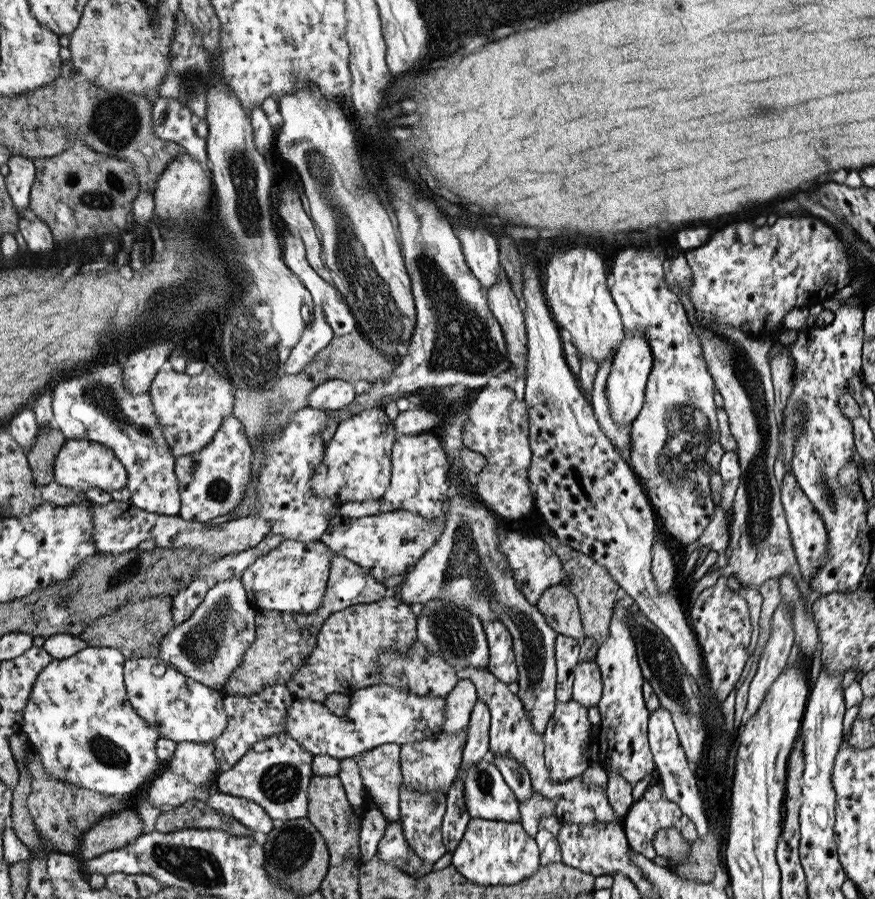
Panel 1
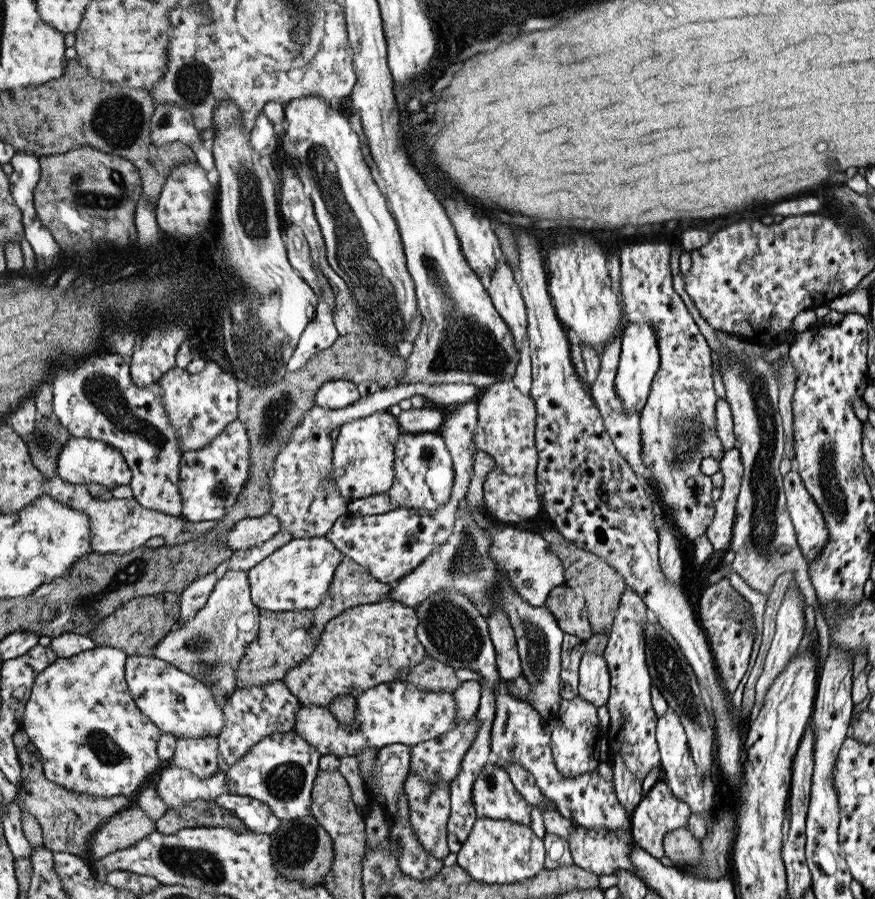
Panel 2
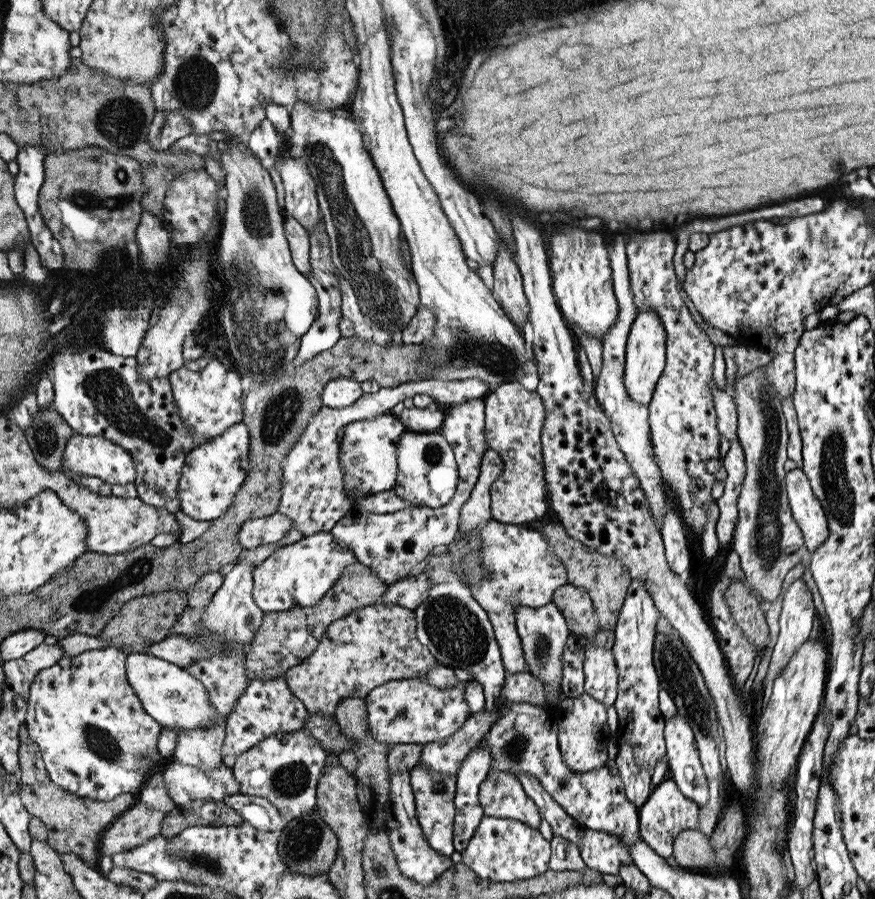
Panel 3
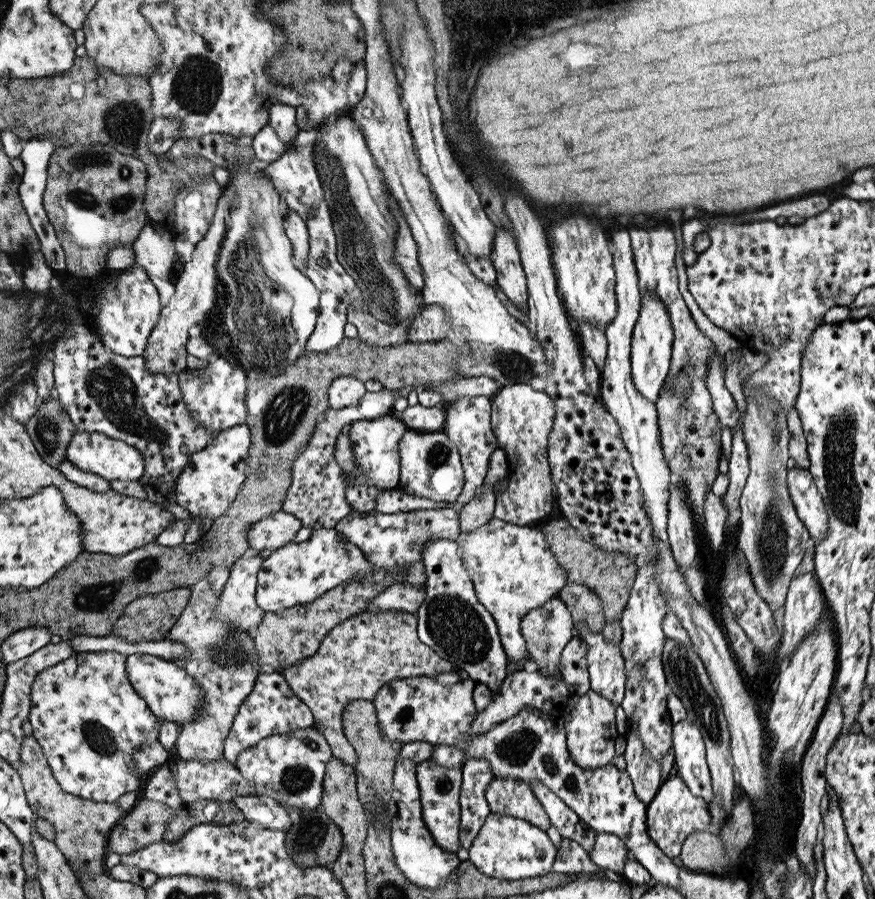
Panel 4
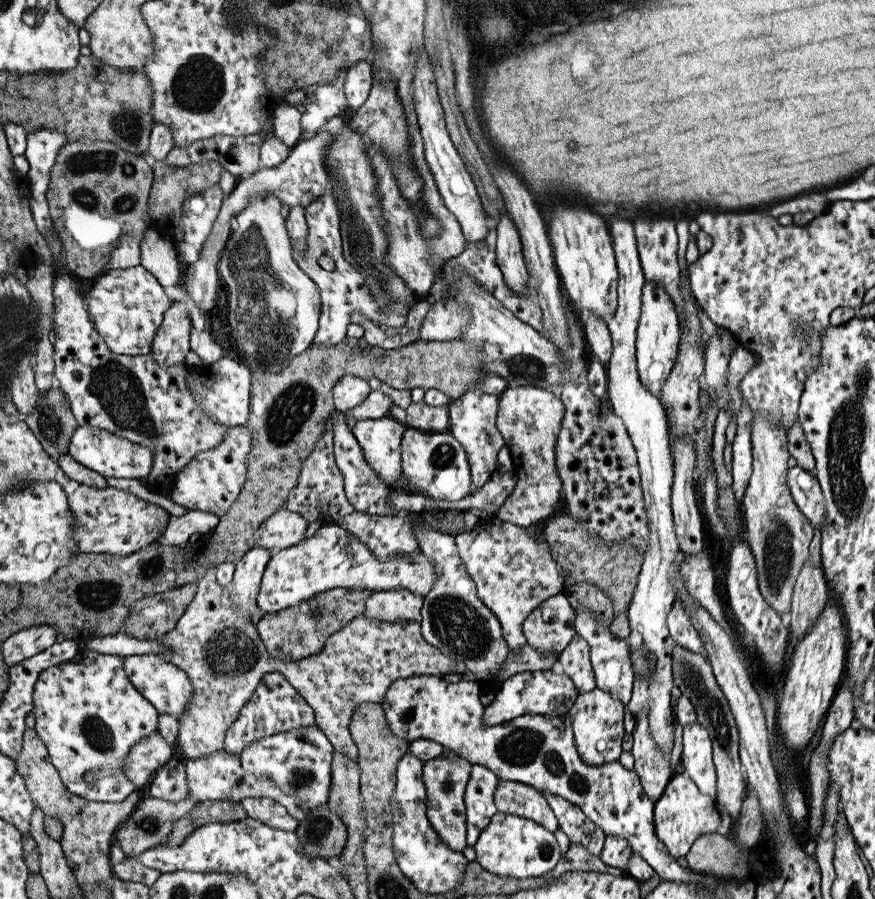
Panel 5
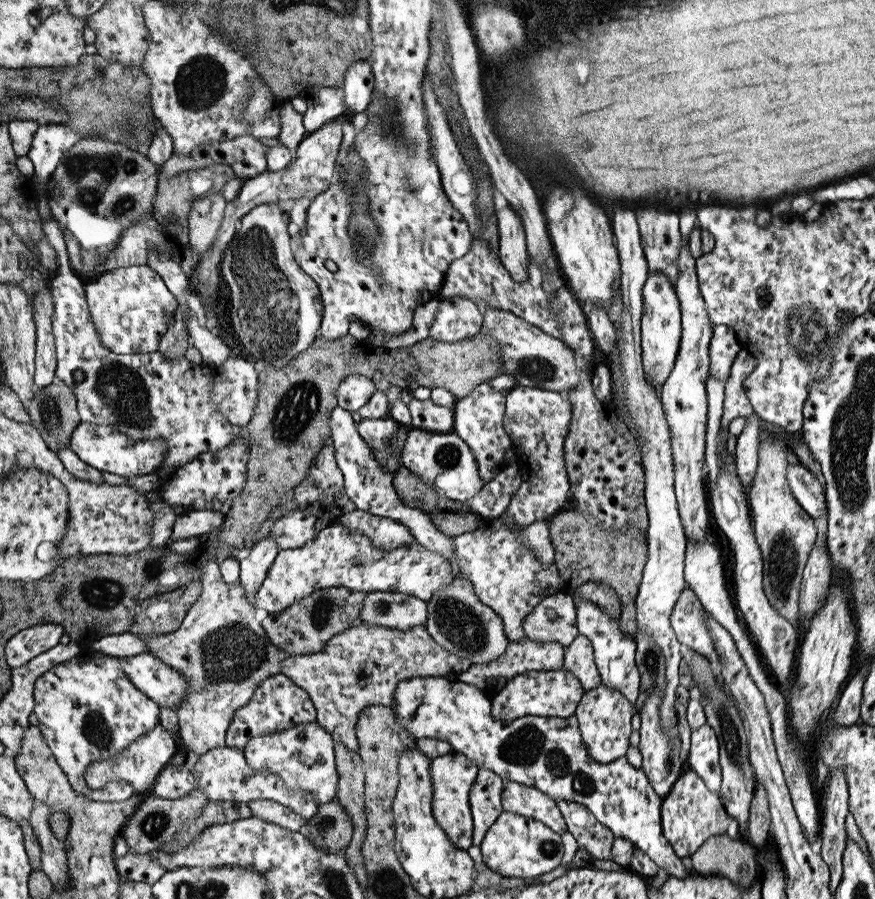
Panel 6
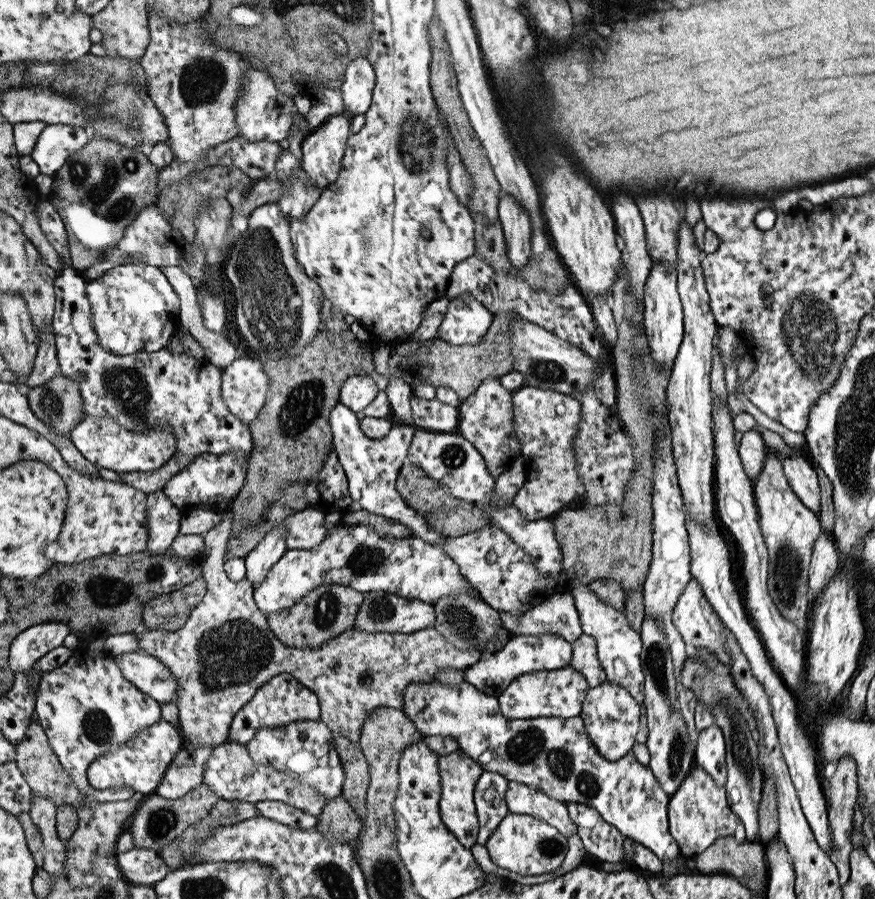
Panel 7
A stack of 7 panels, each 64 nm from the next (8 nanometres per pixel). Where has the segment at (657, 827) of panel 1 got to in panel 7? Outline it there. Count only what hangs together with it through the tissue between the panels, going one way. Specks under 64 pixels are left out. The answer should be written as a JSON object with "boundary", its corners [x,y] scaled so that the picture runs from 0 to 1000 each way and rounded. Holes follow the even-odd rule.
{"boundary":[[[792,854],[776,872],[776,879],[771,879],[765,888],[765,928],[769,928],[774,941],[778,941],[776,954],[801,952],[801,948],[813,943],[819,934],[838,930],[842,917],[847,917],[847,912],[842,912],[838,901],[831,897],[829,874],[819,874],[815,863],[806,861],[803,854]]]}

